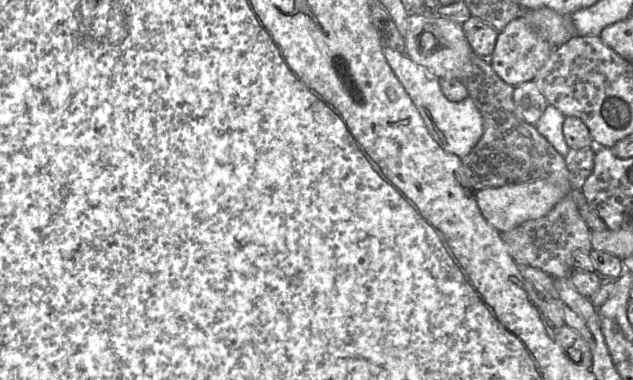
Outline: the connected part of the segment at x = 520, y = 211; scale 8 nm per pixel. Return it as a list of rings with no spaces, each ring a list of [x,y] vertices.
[[[547,180],[507,184],[477,190],[475,193],[478,207],[486,221],[499,233],[512,230],[532,219],[545,216],[564,196],[564,191]]]

